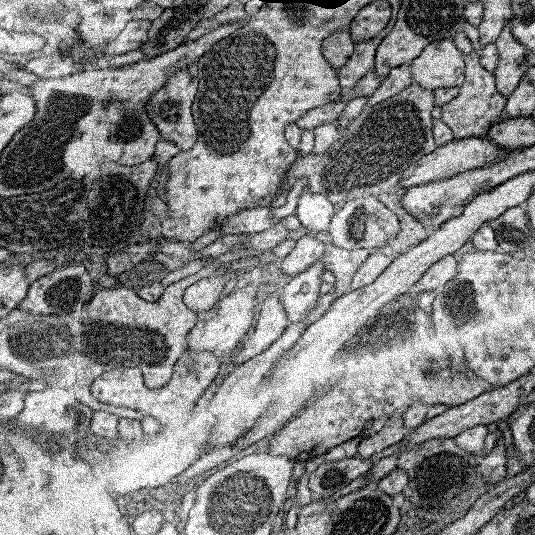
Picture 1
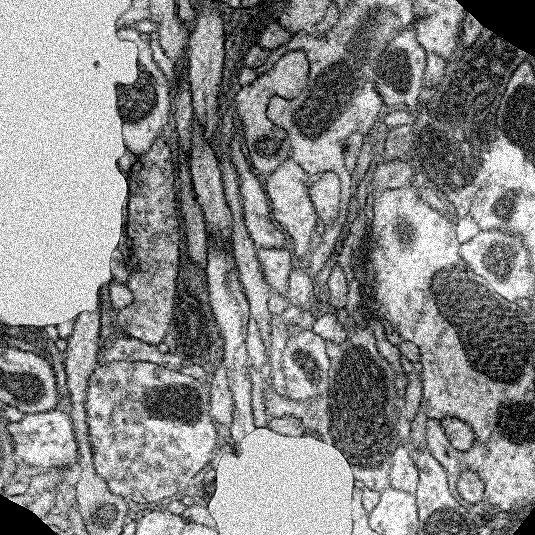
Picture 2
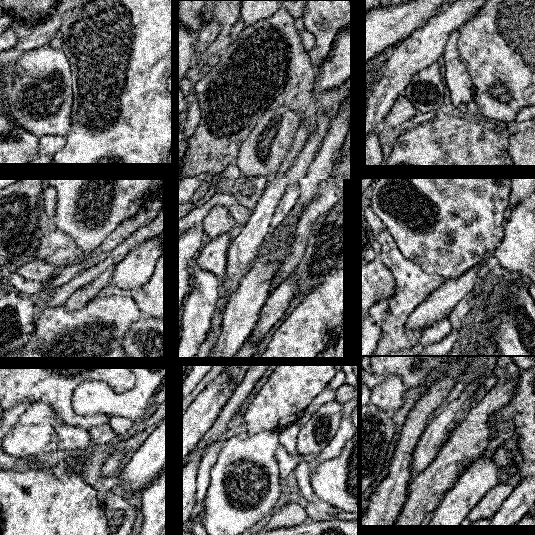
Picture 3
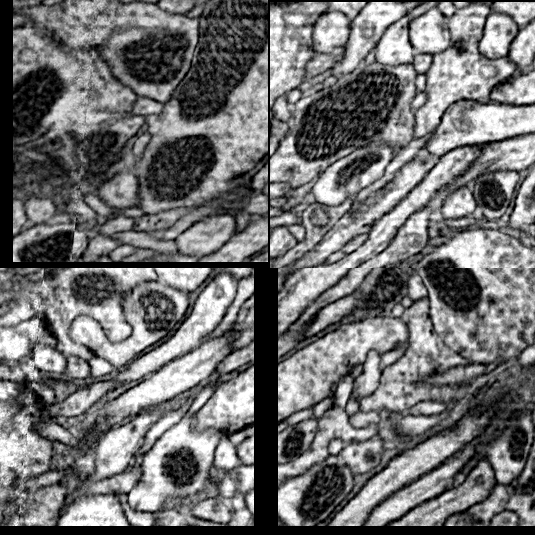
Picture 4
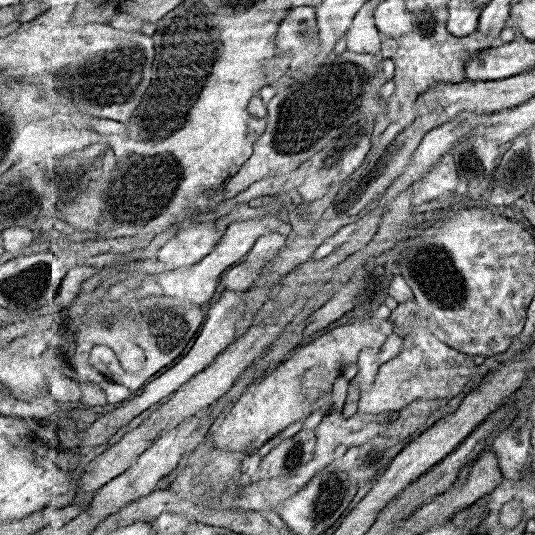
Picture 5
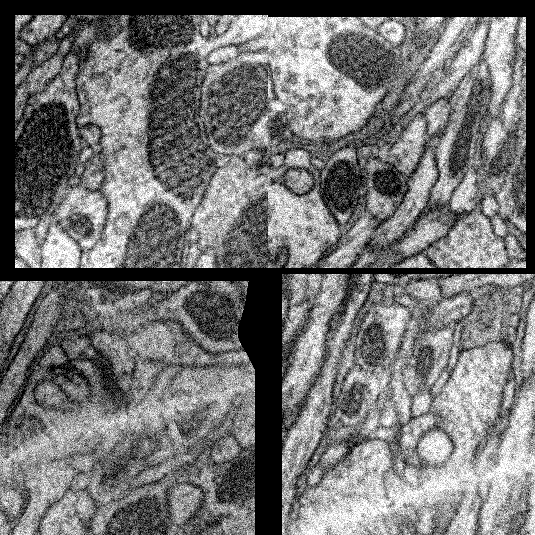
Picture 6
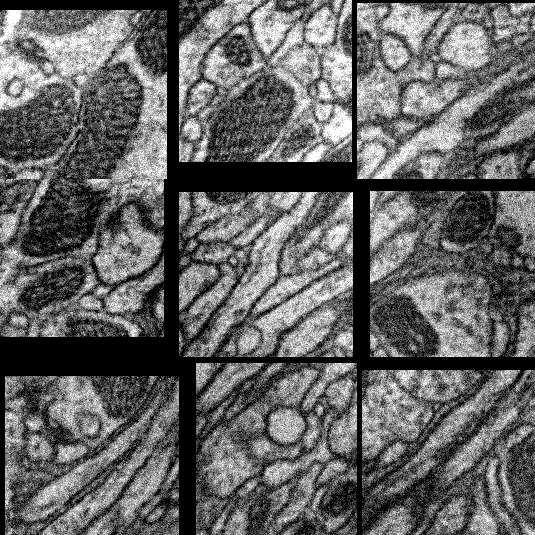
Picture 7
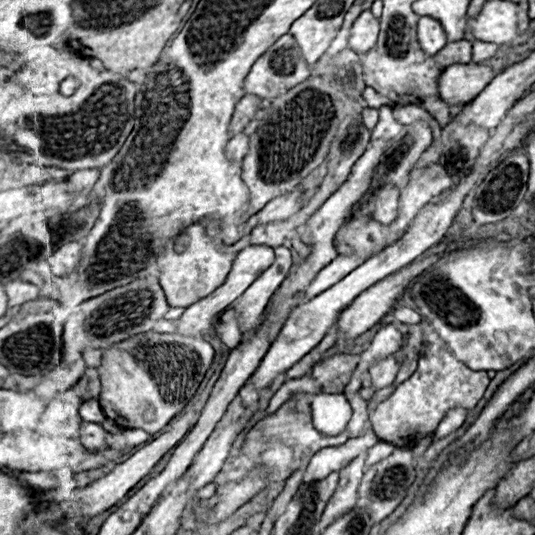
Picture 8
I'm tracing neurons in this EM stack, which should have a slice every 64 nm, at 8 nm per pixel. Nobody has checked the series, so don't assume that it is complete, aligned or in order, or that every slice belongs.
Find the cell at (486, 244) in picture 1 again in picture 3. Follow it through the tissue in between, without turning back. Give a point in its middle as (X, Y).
(403, 111)

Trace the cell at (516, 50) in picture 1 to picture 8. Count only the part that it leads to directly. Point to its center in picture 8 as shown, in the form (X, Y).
(432, 37)

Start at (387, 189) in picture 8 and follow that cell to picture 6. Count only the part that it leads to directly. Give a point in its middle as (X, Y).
(436, 114)

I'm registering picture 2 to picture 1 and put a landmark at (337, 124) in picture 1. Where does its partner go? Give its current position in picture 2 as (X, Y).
(399, 395)

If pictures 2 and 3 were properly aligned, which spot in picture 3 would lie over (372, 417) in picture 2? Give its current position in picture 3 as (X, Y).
(245, 69)

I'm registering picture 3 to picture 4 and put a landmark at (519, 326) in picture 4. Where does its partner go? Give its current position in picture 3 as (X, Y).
(489, 227)

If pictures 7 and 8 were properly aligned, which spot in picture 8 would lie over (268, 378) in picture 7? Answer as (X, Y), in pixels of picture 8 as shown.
(309, 367)

